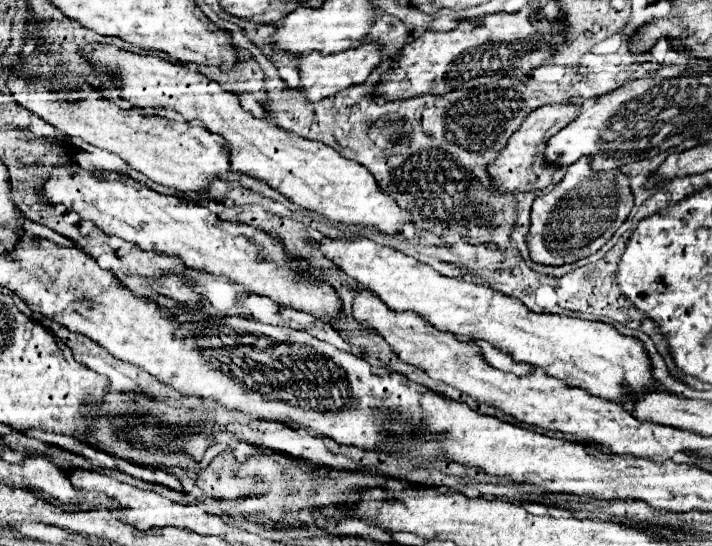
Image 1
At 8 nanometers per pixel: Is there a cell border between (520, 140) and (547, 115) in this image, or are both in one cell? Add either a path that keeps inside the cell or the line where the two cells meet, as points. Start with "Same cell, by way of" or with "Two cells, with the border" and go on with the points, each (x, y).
Same cell, by way of (524, 135)

